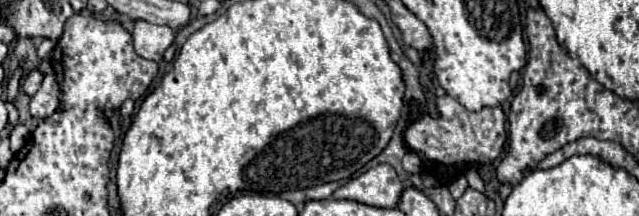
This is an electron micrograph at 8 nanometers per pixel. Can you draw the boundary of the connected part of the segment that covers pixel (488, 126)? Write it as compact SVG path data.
M442 95L438 97L438 111L438 121L434 121L432 117L422 117L420 121L408 125L408 129L404 131L408 147L442 165L480 165L500 157L506 143L506 115L502 107L484 107L478 113L470 113L456 99Z

